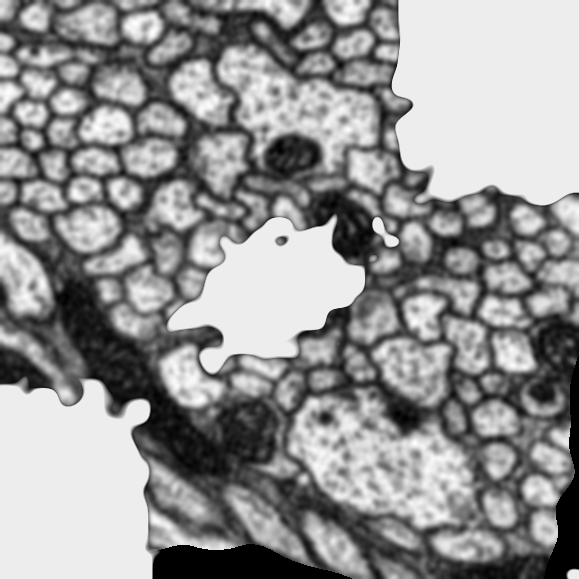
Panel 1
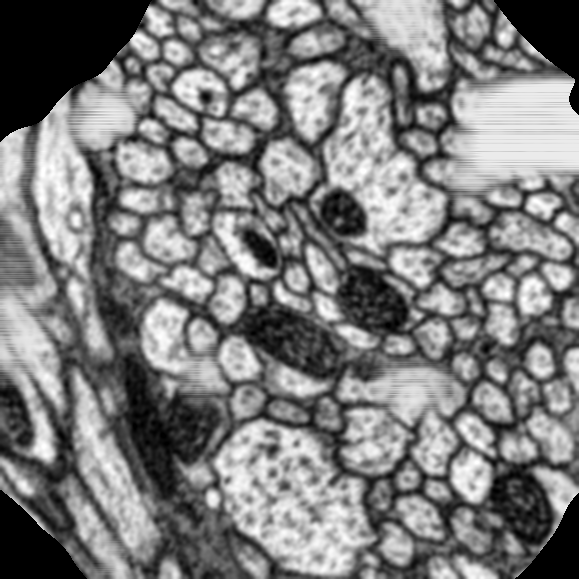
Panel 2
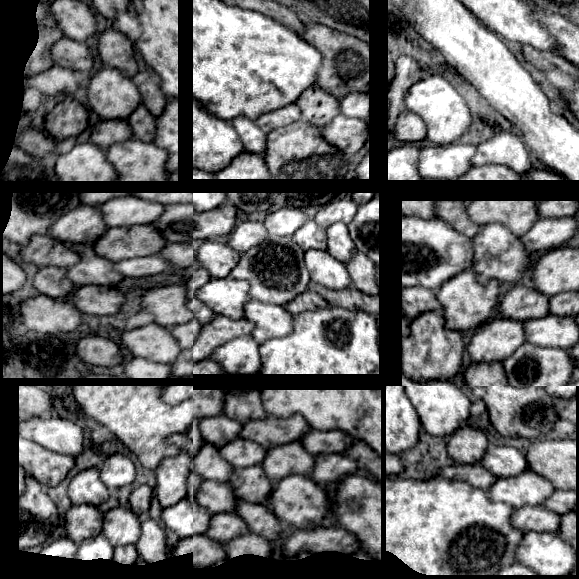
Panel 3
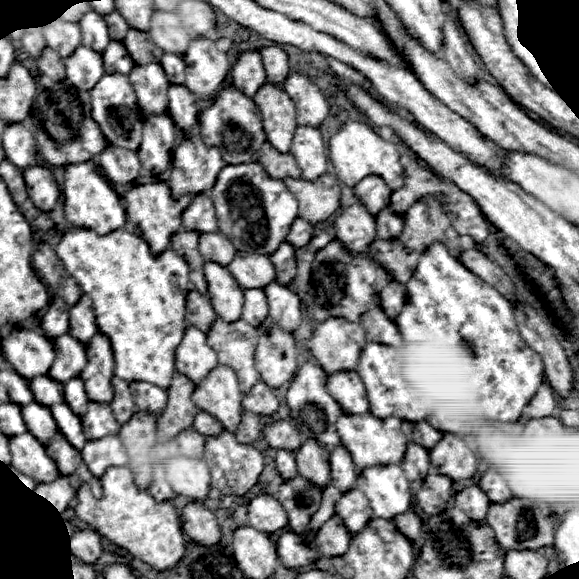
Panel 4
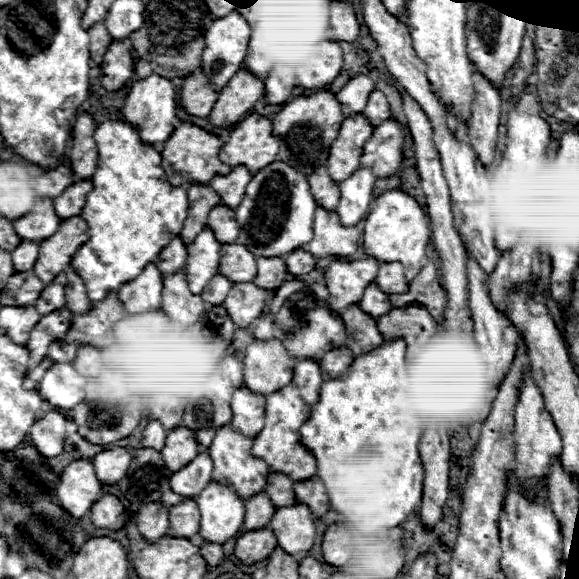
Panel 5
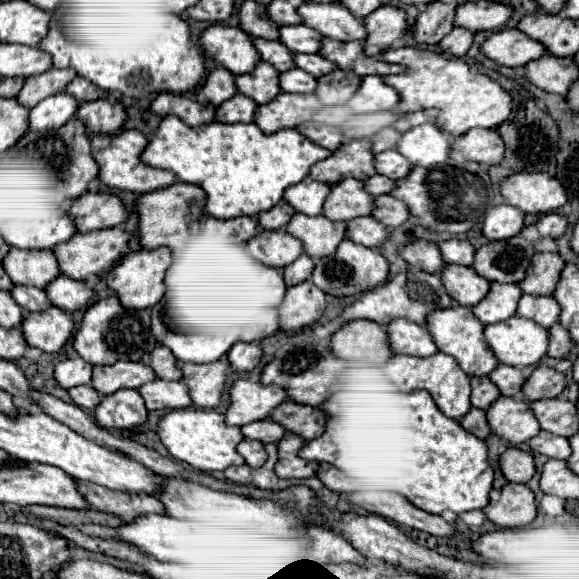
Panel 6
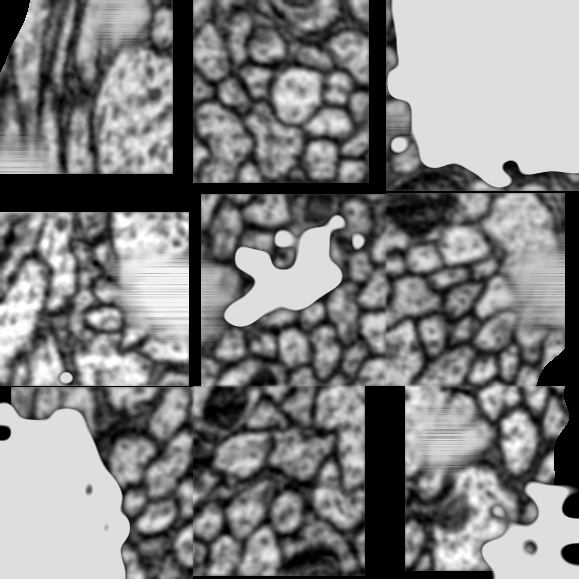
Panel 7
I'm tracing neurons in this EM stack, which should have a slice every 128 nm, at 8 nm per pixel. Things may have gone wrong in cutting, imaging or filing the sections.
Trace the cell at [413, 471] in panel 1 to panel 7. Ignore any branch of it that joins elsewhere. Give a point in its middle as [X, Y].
[147, 158]

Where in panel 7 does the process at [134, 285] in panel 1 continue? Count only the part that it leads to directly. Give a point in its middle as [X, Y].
[163, 474]

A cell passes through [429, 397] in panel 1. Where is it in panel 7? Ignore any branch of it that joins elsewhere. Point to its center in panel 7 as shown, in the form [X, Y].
[222, 129]

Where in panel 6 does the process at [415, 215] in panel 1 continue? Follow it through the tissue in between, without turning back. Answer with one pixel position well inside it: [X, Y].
[348, 200]

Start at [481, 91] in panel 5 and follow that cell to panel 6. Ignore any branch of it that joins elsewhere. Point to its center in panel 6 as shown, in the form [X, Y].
[125, 507]

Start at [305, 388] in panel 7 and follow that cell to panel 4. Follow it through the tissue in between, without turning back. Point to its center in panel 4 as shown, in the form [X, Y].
[183, 244]

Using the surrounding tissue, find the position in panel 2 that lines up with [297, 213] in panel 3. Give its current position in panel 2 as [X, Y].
[323, 324]

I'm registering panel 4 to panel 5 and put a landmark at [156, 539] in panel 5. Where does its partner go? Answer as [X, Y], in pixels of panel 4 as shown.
[344, 534]

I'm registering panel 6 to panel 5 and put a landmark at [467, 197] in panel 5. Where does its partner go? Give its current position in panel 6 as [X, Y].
[172, 496]

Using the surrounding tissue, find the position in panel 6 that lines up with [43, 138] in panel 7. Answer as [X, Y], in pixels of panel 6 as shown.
[376, 543]

